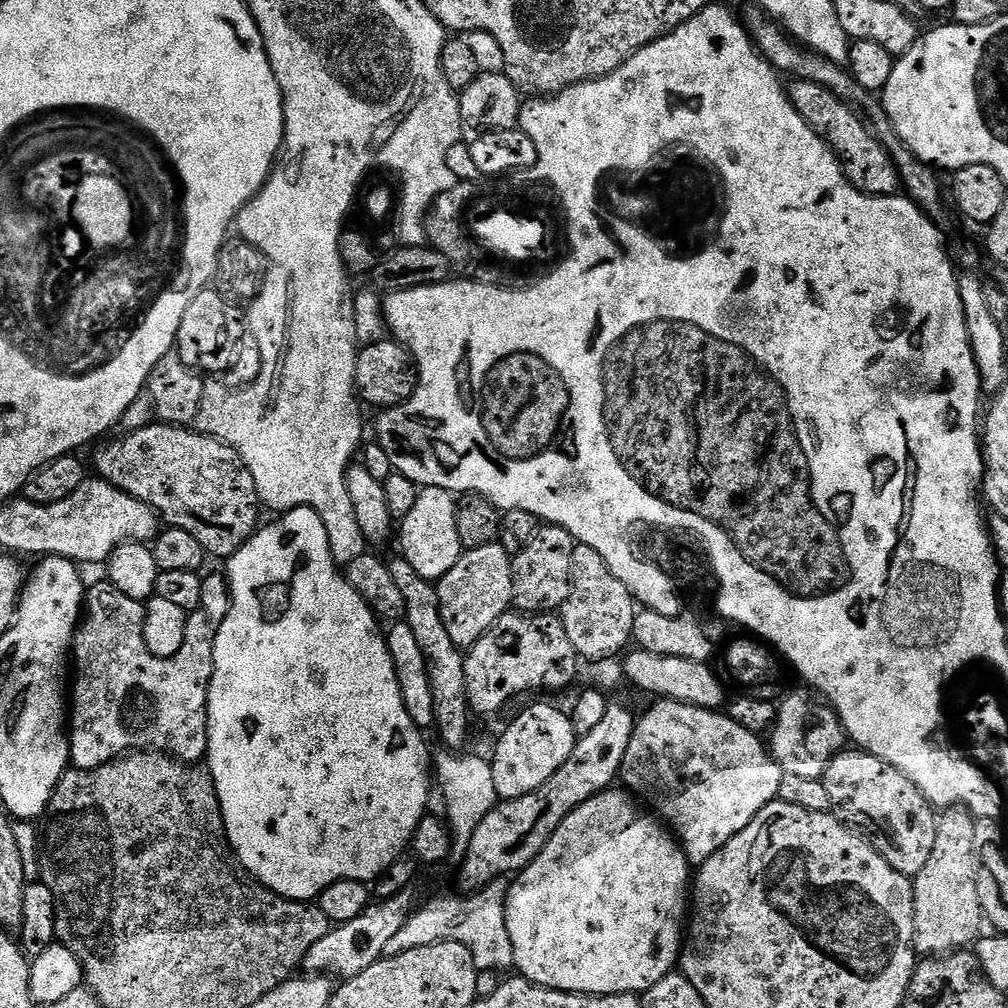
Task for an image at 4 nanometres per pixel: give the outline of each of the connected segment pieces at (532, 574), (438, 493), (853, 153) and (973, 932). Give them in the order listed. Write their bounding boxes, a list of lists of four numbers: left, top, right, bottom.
[[512,524,578,614],[399,487,462,582],[786,79,901,196],[912,806,986,957]]

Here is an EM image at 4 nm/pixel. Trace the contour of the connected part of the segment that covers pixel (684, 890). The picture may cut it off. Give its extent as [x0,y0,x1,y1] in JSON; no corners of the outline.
[504,791,690,996]

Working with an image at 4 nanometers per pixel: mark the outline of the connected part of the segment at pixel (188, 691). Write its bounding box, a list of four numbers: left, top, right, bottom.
[70,575,232,768]

